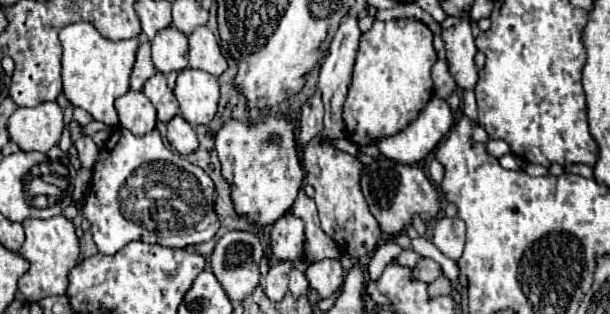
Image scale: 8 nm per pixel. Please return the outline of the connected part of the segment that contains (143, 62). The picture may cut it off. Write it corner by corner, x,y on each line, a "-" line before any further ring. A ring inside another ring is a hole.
145,40
137,52
137,62
131,72
131,90
143,90
143,84
155,74
157,70
151,62
151,44

